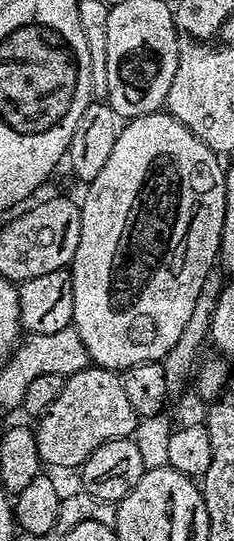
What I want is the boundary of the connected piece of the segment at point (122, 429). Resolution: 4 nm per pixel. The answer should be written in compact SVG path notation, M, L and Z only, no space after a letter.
M89 366L65 379L62 394L39 417L34 431L38 454L52 468L79 469L108 440L127 440L136 431L138 417L126 398L123 379L111 368Z

